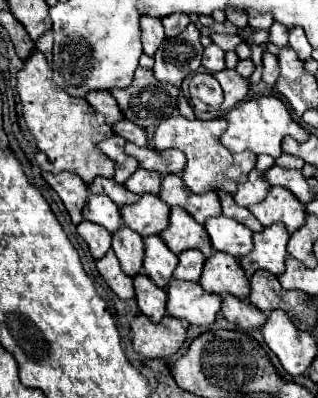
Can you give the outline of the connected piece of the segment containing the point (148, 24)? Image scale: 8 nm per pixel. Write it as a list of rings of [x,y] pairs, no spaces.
[[[141,16],[141,28],[143,28],[143,52],[149,54],[149,56],[155,56],[157,48],[165,40],[161,20],[159,18],[149,18],[149,16]]]

